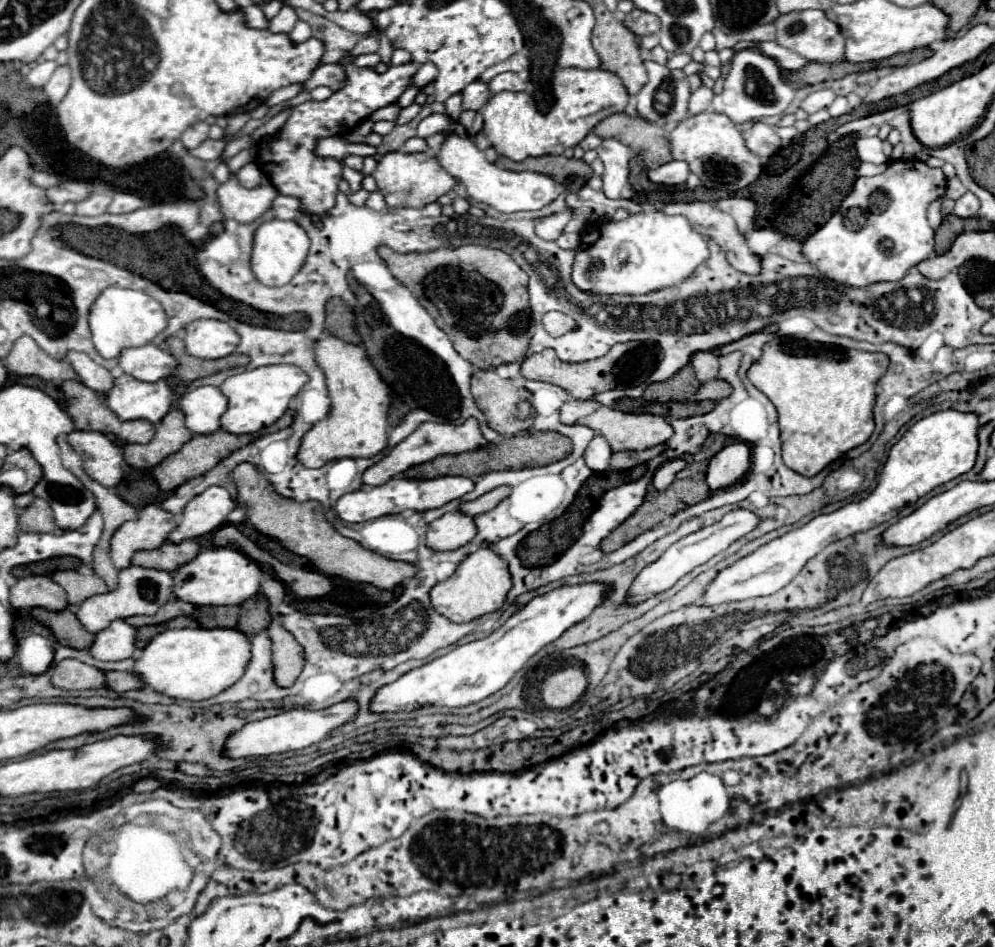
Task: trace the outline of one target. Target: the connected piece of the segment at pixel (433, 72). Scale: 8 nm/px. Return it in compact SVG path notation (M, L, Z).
M423 63L423 65L419 67L419 71L413 75L411 87L415 87L415 89L421 91L427 83L435 81L435 77L437 77L437 67L435 67L433 63Z

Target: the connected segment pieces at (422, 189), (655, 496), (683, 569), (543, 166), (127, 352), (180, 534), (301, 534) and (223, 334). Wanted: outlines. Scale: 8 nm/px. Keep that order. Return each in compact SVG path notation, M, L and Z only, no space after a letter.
M401 151L387 153L377 161L373 177L377 181L379 193L383 193L391 209L397 207L423 209L427 203L437 201L441 195L449 193L457 185L457 179L451 177L445 169L439 169L439 161L435 161L435 157L429 157L427 153L401 153Z
M719 439L717 443L713 441L715 447L713 447L713 445L705 445L705 449L703 449L701 453L697 453L697 455L683 455L685 469L677 473L675 481L673 481L665 491L653 491L653 487L651 487L649 493L647 493L647 497L645 497L645 501L643 501L643 505L641 505L633 515L629 515L617 529L613 529L613 531L609 533L609 537L605 537L605 539L601 541L601 551L603 551L603 553L611 553L611 551L623 547L625 543L629 543L631 539L635 539L635 537L637 537L639 533L643 533L645 529L651 529L653 525L661 523L663 519L675 515L677 511L681 511L681 509L685 509L685 507L689 507L689 505L693 505L693 503L699 503L699 501L707 499L707 497L711 495L711 491L707 489L707 483L705 483L707 461L709 461L709 457L721 447L721 443L725 443L725 441L727 441L727 439Z
M733 509L729 511L721 521L709 525L709 527L703 527L683 539L679 539L675 545L671 545L655 563L651 563L649 567L645 567L639 577L633 581L631 589L629 589L629 601L631 603L639 603L651 595L657 595L665 589L669 589L671 585L675 585L683 575L687 575L689 571L693 571L695 567L707 563L711 557L715 557L717 553L725 551L731 543L735 543L737 539L741 539L743 535L747 535L749 531L753 531L757 525L759 525L759 515L749 511L749 509Z
M565 155L529 157L525 161L511 161L507 157L499 157L495 165L509 171L535 171L549 175L553 181L565 185L569 191L579 191L593 175L591 167L583 159L567 159Z
M153 343L143 345L143 347L123 349L117 361L119 361L119 367L127 375L131 375L139 381L149 381L149 383L169 377L177 367L175 357L171 357L171 353L167 353L167 349L157 347Z
M207 487L193 497L181 513L179 525L171 531L169 541L179 543L183 539L195 539L217 527L221 527L227 515L233 511L235 501L223 487Z
M241 463L233 469L233 481L237 485L237 505L245 509L245 519L263 535L277 539L287 551L307 557L321 573L337 575L357 583L369 583L379 589L393 589L395 585L411 579L417 569L411 563L393 561L379 553L361 547L357 541L339 535L331 523L327 523L323 507L317 501L297 503L277 495L275 487L251 465Z
M199 319L185 327L187 353L201 359L221 359L231 355L239 345L239 335L225 323L215 319Z

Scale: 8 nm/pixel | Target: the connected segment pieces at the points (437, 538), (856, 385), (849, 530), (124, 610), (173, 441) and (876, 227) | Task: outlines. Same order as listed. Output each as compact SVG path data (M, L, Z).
M459 511L445 513L443 517L429 523L425 545L435 551L453 551L469 543L475 537L475 533L477 529L471 517Z
M773 339L763 347L763 355L755 361L749 371L747 379L763 391L779 413L779 427L781 427L781 443L783 443L783 461L789 469L813 477L823 471L829 463L839 459L839 455L847 453L849 449L865 443L873 429L873 405L875 405L875 385L879 377L887 371L887 355L883 353L867 353L857 349L843 349L837 345L823 345L811 343L805 339Z
M955 409L937 411L921 421L917 421L909 431L891 447L887 463L879 475L879 483L863 501L849 503L835 513L819 515L811 519L807 525L791 529L783 537L777 537L765 545L761 545L755 553L735 561L717 573L717 577L709 583L703 593L699 605L711 607L729 601L743 601L751 597L771 595L793 581L793 577L803 569L803 565L823 551L829 543L839 541L843 537L855 535L859 531L873 529L889 519L893 519L905 505L917 503L923 495L931 493L939 485L967 473L973 469L977 451L979 451L979 415L977 413L961 413Z
M129 565L119 571L119 585L115 591L87 597L77 607L75 615L87 631L97 633L99 629L105 629L115 619L125 619L131 615L155 615L159 605L167 603L169 599L171 599L171 575L167 571Z
M179 409L169 411L161 423L155 427L155 437L145 445L123 445L125 463L139 469L149 469L159 465L167 455L179 451L193 433L183 425L183 413Z
M891 161L889 167L875 177L859 177L853 191L843 199L839 211L803 243L803 255L831 281L851 287L867 287L879 281L899 281L911 267L935 255L933 229L927 223L927 207L945 195L947 179L941 169L933 169L923 161Z

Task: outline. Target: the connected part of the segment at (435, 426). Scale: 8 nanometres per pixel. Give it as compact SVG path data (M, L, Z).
M467 419L463 425L451 425L451 423L421 423L409 437L405 437L399 445L395 445L379 463L371 465L365 473L363 473L363 483L365 485L383 485L383 481L389 481L391 477L395 477L397 473L407 471L413 465L425 463L435 459L437 455L445 455L445 453L465 453L477 447L483 447L487 441L481 435L479 423L475 419Z

